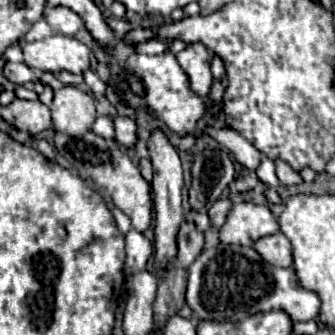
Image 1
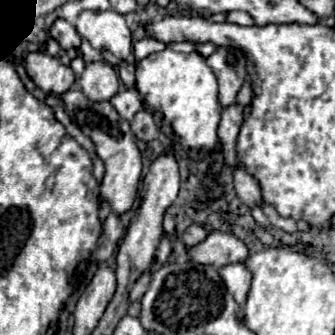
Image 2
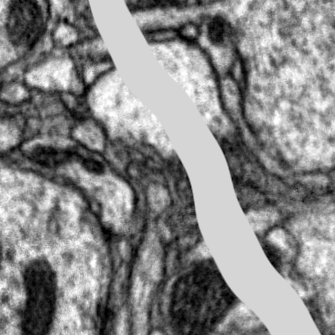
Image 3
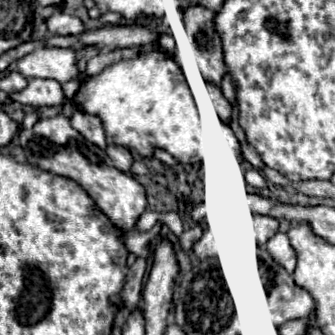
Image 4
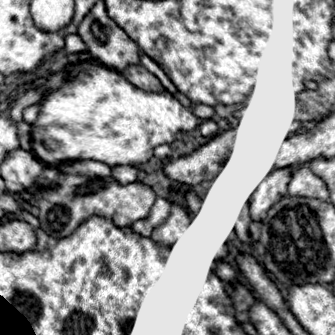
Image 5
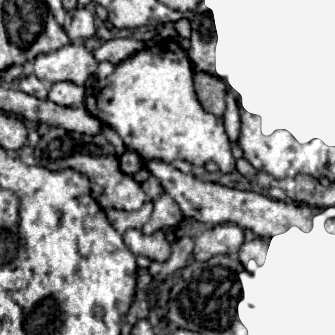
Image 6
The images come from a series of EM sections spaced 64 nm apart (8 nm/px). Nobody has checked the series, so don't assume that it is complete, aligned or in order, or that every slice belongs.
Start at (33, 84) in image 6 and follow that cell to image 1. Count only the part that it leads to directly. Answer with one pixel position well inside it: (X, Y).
(18, 73)

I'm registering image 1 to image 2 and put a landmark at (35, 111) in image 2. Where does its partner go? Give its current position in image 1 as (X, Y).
(19, 159)

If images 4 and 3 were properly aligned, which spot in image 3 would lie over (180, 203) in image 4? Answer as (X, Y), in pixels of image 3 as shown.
(170, 212)

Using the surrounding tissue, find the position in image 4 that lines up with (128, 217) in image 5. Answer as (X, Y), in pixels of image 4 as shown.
(110, 207)

